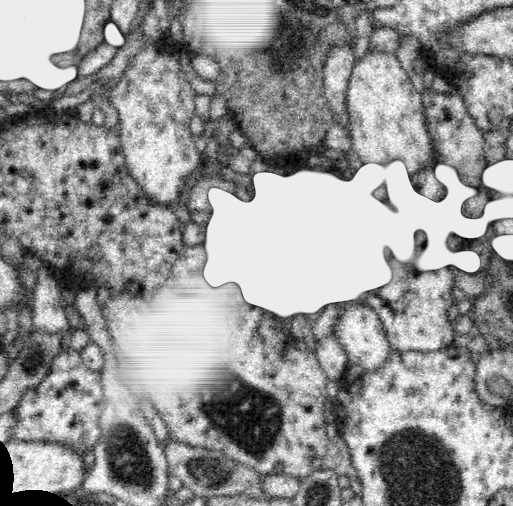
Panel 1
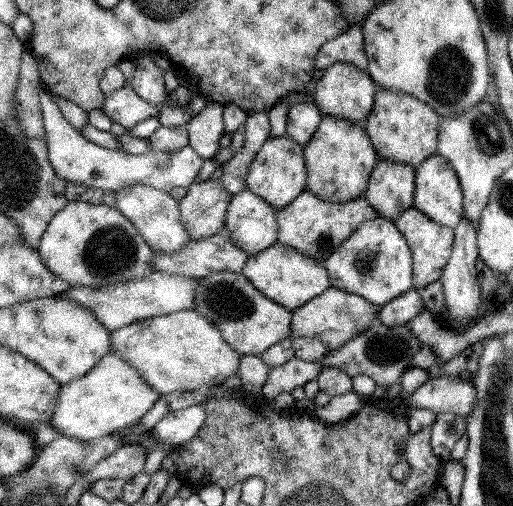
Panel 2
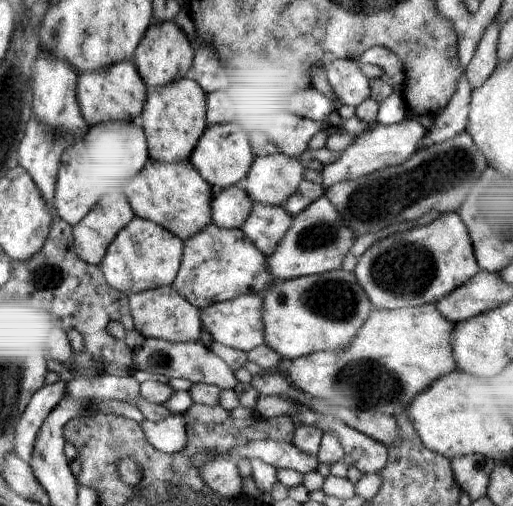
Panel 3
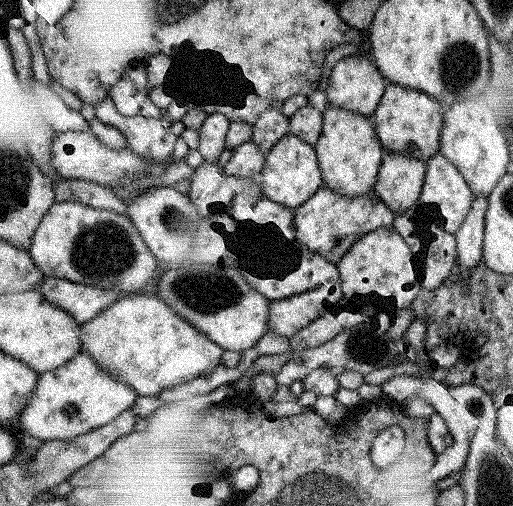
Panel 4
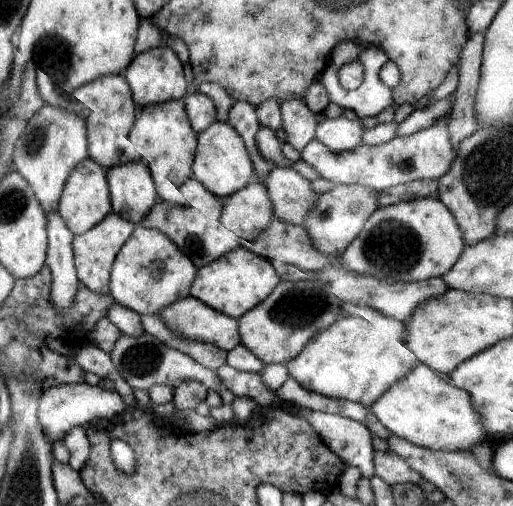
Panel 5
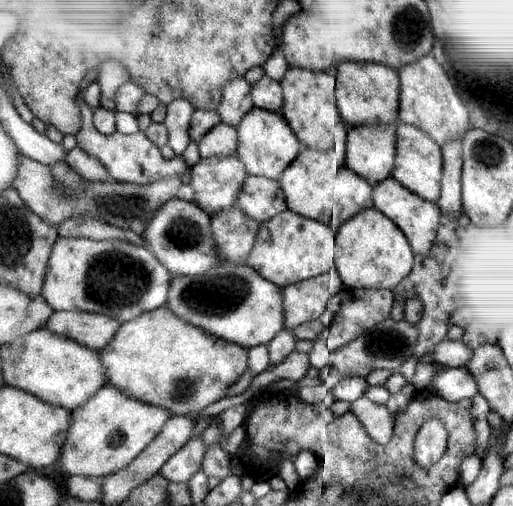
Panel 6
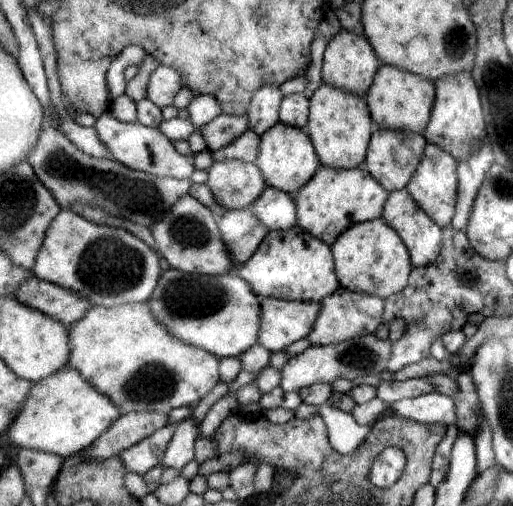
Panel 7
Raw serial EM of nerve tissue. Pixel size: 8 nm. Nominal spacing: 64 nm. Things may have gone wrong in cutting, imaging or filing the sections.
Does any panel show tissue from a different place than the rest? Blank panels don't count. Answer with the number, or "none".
1

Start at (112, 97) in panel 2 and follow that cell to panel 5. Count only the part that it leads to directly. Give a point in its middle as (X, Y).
(369, 98)

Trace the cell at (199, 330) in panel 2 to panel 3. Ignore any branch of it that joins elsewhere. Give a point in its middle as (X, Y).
(398, 353)

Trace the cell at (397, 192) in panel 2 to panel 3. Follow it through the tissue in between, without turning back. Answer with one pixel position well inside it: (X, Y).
(136, 152)

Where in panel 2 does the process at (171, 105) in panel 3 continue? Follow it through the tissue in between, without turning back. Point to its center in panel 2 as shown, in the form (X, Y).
(339, 160)

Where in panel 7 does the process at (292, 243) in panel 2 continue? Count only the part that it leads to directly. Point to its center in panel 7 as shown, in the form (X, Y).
(334, 200)

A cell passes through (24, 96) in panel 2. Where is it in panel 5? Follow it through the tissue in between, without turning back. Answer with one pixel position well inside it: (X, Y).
(462, 124)

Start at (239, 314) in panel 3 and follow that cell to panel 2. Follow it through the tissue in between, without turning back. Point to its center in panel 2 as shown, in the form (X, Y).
(337, 317)

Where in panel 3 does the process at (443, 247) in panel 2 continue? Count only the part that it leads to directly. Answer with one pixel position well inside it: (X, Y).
(91, 236)

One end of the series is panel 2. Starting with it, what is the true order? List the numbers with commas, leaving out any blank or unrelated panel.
2, 5, 4, 6, 7, 3

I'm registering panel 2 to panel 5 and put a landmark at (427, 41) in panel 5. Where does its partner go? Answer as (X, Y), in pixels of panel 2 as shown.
(75, 49)

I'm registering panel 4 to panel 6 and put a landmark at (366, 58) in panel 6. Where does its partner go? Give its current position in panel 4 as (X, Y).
(415, 80)

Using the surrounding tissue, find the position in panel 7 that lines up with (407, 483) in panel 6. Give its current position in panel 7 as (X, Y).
(360, 496)

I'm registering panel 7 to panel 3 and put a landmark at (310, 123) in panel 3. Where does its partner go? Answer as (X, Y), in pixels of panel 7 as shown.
(202, 123)

